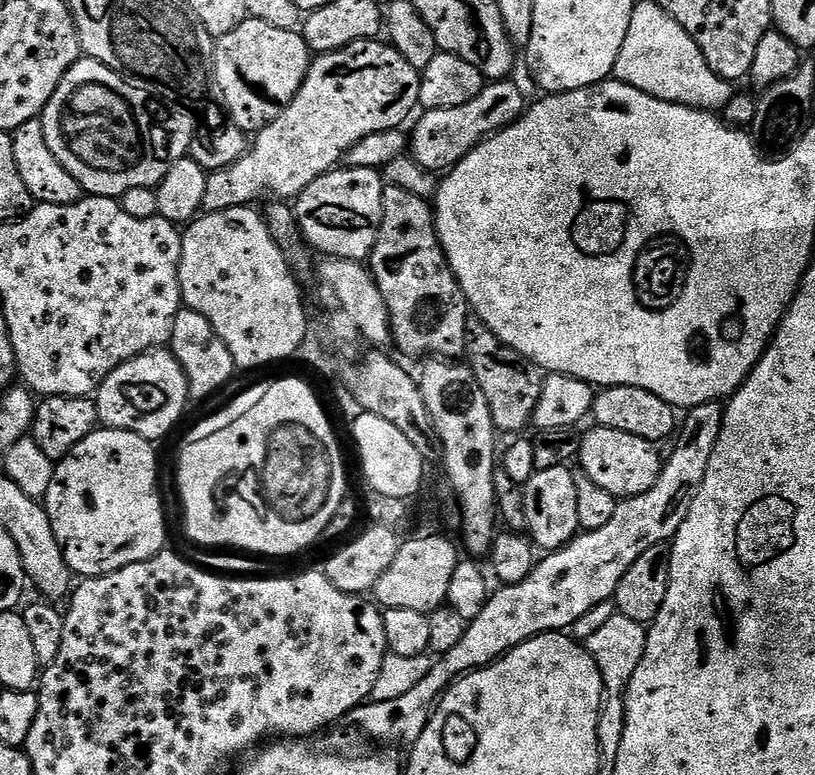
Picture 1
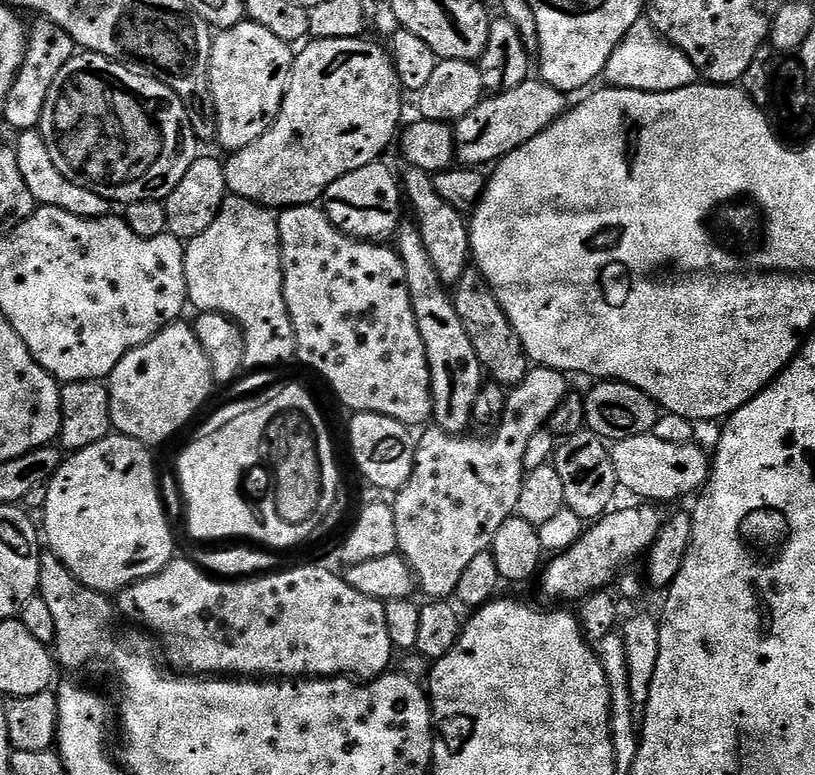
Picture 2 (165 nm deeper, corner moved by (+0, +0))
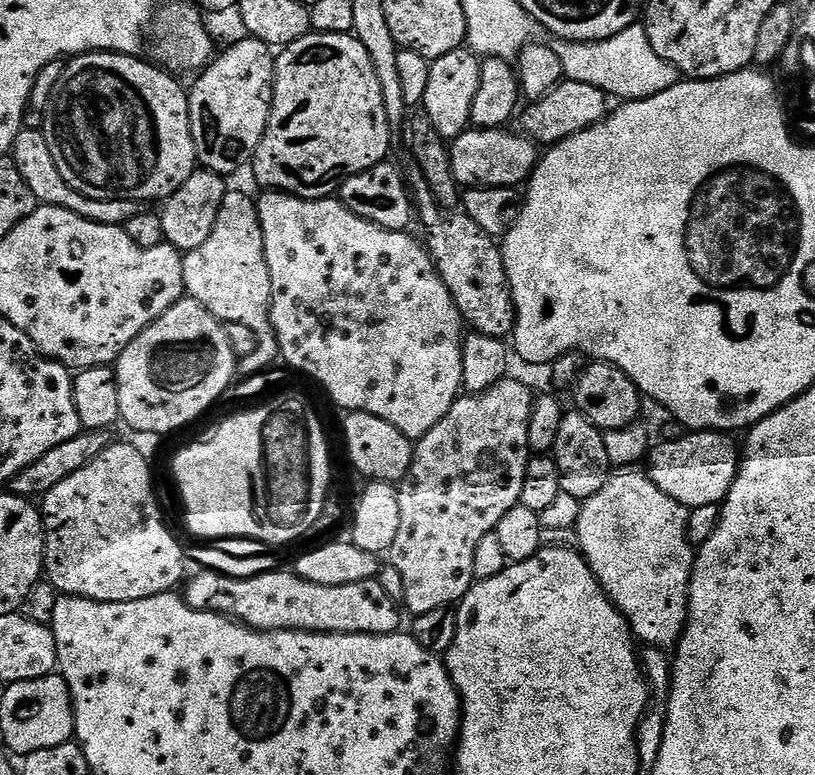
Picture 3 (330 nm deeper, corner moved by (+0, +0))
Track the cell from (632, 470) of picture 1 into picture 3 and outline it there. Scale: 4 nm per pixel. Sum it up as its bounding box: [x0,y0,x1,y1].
[646,432,742,510]

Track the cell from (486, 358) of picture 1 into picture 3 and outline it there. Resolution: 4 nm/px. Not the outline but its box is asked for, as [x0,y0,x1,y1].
[406,167,516,338]

